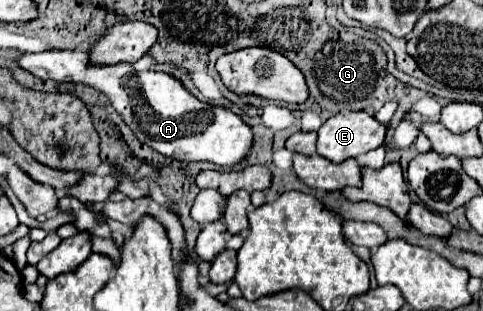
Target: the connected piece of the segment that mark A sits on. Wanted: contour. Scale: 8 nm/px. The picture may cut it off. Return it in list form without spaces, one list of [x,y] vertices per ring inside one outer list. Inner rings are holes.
[[[58,49],[22,53],[16,63],[38,79],[84,83],[106,93],[112,101],[112,107],[122,115],[134,135],[166,157],[178,161],[210,161],[222,167],[230,167],[240,163],[250,151],[252,131],[238,115],[218,105],[198,101],[190,91],[186,91],[186,87],[178,79],[168,73],[138,73],[132,69],[130,63],[92,67],[88,63],[88,53]]]

